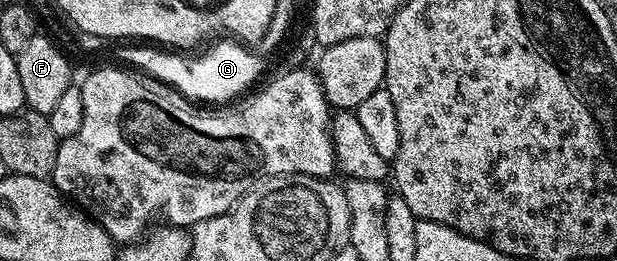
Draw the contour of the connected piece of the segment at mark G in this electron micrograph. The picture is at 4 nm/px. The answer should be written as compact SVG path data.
M221 38L212 43L213 48L196 58L185 60L182 53L147 44L121 44L115 54L120 63L135 67L179 91L190 101L201 104L225 104L242 95L261 74L263 60L249 52L248 47L230 38Z

